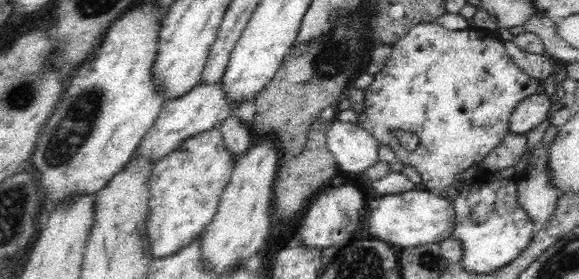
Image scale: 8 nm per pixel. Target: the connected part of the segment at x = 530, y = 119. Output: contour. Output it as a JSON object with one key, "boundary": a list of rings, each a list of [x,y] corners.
{"boundary":[[[546,92],[522,99],[510,115],[510,133],[527,134],[536,125],[549,119],[553,101],[553,95]]]}

